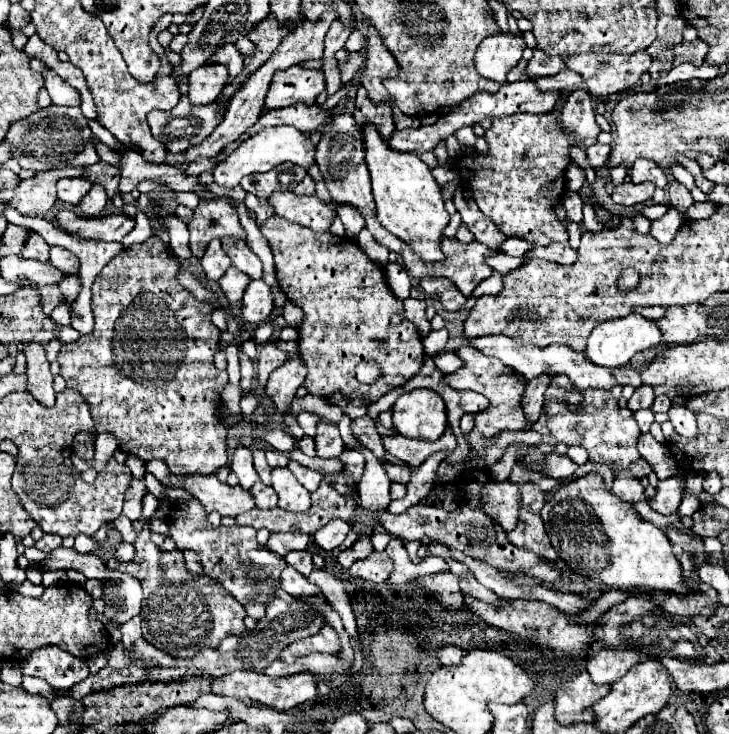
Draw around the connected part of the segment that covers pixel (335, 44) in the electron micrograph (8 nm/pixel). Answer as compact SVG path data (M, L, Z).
M336 20L332 26L330 26L330 30L328 30L328 34L326 34L326 48L324 48L324 74L326 74L326 78L330 78L330 74L332 74L332 70L334 68L338 68L338 62L336 62L336 58L334 58L334 54L336 54L336 50L340 50L342 46L344 46L344 42L348 40L348 36L350 36L350 28L346 28L340 20Z

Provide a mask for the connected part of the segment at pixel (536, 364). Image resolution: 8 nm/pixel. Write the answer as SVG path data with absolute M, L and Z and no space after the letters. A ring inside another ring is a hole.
M482 336L482 338L474 338L472 348L480 350L484 356L492 356L492 358L498 358L502 360L504 364L512 366L516 372L520 372L526 380L532 380L540 374L550 374L550 376L556 376L556 374L568 374L568 378L576 384L578 390L586 390L586 388L606 388L610 390L612 386L620 384L620 386L642 386L642 378L640 374L630 368L630 366L624 366L624 368L614 368L614 370L606 370L606 368L600 368L596 364L592 364L584 354L580 352L574 352L570 346L566 344L550 344L550 346L534 346L534 344L524 344L524 342L516 342L508 336Z

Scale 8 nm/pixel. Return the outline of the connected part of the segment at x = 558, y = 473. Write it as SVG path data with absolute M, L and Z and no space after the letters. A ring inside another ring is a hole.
M548 454L548 476L550 478L568 478L576 472L578 464L572 462L568 456L560 454Z

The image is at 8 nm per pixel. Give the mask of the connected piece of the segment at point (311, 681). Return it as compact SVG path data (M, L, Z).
M230 672L226 676L220 676L212 682L210 688L214 694L220 696L230 696L230 698L250 698L254 702L260 702L262 706L274 708L274 710L290 710L296 708L316 696L316 678L308 676L308 672L302 672L300 676L288 676L288 678L270 678L266 674L256 674L256 672Z

